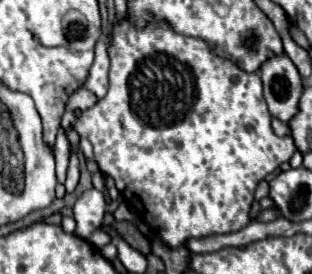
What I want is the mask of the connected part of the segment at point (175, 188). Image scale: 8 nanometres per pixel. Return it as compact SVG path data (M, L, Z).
M124 18L120 24L114 24L114 34L112 34L112 44L108 46L108 56L110 56L110 86L108 94L98 100L92 108L82 110L82 114L76 118L76 130L80 136L86 136L92 146L94 146L94 160L100 166L102 174L108 174L114 178L116 188L124 196L126 204L134 214L138 214L148 228L162 240L164 246L168 248L180 248L184 246L190 238L204 238L212 234L228 234L244 228L250 222L250 208L254 202L254 192L260 180L264 180L268 174L272 174L282 162L288 162L292 154L296 152L296 144L290 136L276 136L272 130L272 118L268 114L268 106L262 96L262 82L260 76L246 74L240 68L232 66L232 62L216 58L210 50L210 46L192 36L180 36L176 34L168 24L164 22L150 22L144 30L138 30L132 26L128 18Z

